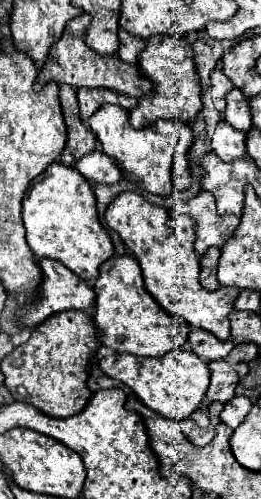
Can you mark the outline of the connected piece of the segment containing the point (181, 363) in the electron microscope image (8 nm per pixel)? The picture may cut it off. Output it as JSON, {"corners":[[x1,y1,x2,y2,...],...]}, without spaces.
{"corners":[[184,347,164,353,164,357,134,357,128,353,114,353,104,357,98,365,108,377,126,383,146,407,174,421,188,419,190,413,198,409,210,383,210,371,206,363,192,351,184,351]]}

